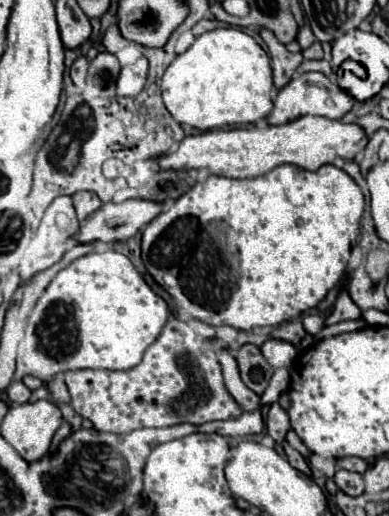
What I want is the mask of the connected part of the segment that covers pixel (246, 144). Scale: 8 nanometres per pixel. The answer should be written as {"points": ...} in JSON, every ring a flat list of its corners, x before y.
{"points":[[304,115,284,125,268,125,264,129,214,129,198,135,186,135,178,147,178,151,170,155,158,155,158,169,208,169,212,175,232,177,232,179,248,179,258,177,280,163,292,163,308,171,316,171,318,167,332,163,334,157,354,159,368,143,368,137,362,127,354,123,332,121,324,117]]}

